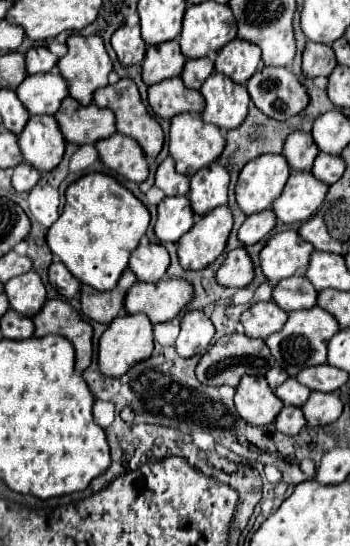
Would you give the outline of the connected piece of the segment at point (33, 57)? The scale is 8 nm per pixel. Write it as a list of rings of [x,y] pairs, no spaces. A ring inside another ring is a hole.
[[[35,45],[27,51],[27,71],[33,73],[49,73],[57,65],[59,57],[53,55],[47,47]]]

